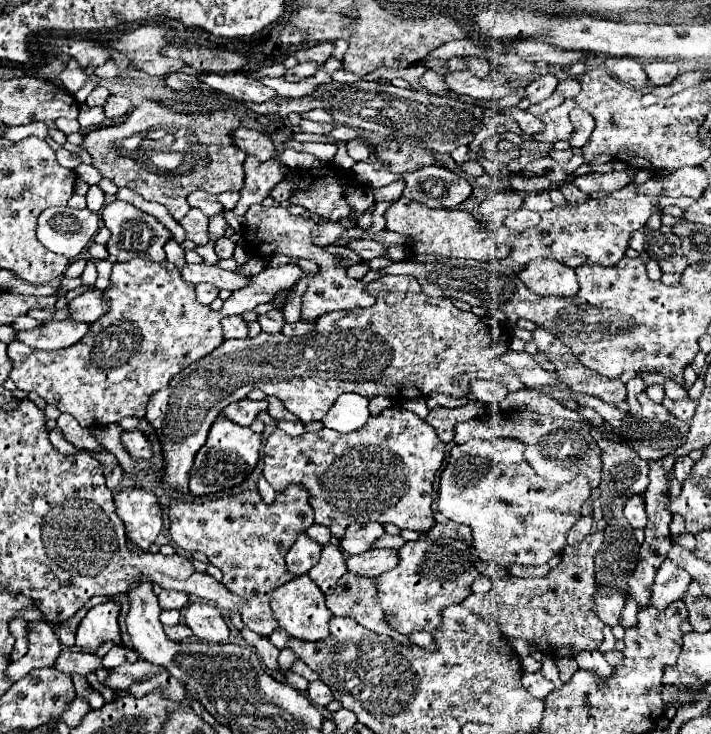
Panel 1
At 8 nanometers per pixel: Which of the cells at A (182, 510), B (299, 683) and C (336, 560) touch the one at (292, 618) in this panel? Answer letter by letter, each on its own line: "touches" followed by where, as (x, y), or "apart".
A: touches (270, 601)
B: apart
C: touches (316, 584)

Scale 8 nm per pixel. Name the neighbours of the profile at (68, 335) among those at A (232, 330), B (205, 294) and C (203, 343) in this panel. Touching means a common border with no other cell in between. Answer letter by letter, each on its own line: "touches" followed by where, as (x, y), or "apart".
A: apart
B: apart
C: touches (52, 350)

